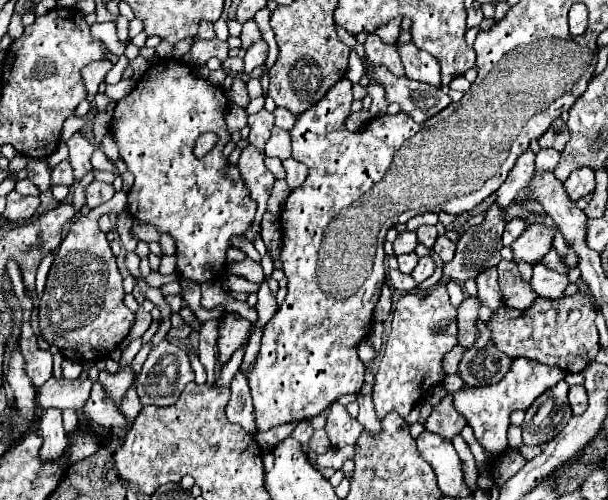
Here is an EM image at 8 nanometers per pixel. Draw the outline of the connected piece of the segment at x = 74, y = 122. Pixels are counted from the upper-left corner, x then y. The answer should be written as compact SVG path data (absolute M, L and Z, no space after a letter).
M97 108L91 109L86 118L73 116L66 119L61 131L61 141L67 141L76 131L81 130L88 121L94 119L96 113L98 113Z

